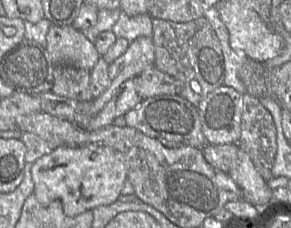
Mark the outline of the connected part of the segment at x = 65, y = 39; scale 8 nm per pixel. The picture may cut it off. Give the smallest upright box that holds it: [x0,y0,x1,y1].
[45,25,100,70]

